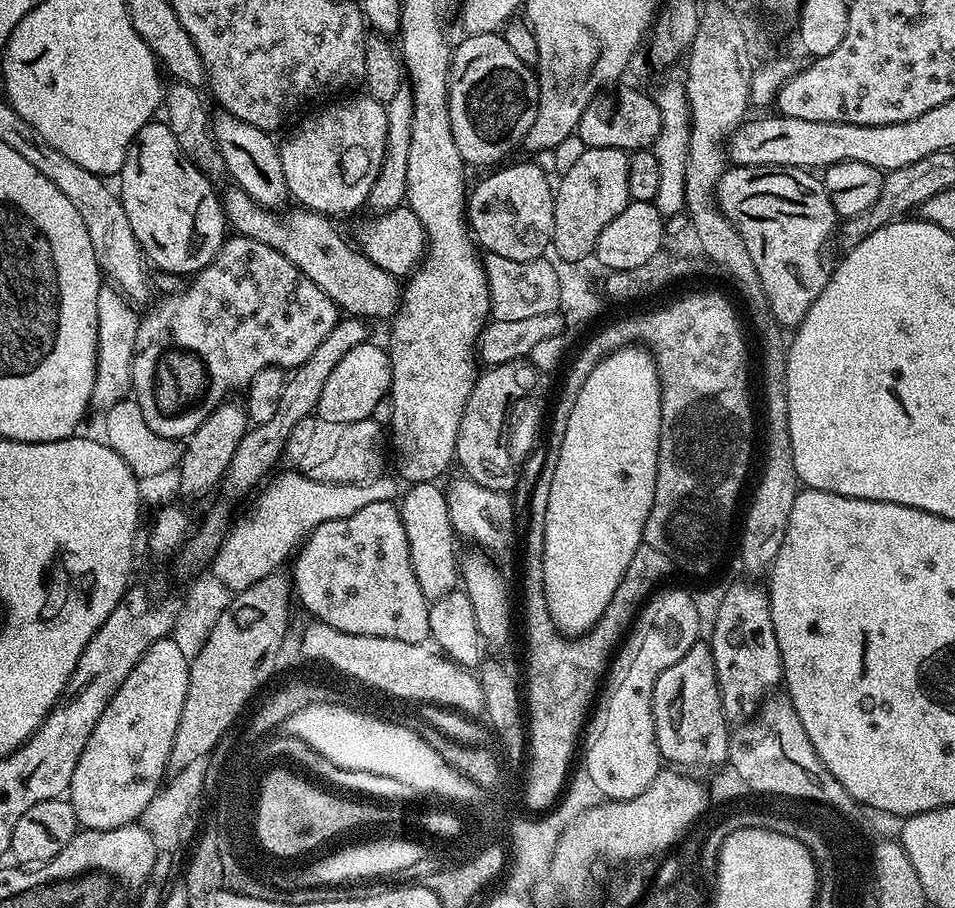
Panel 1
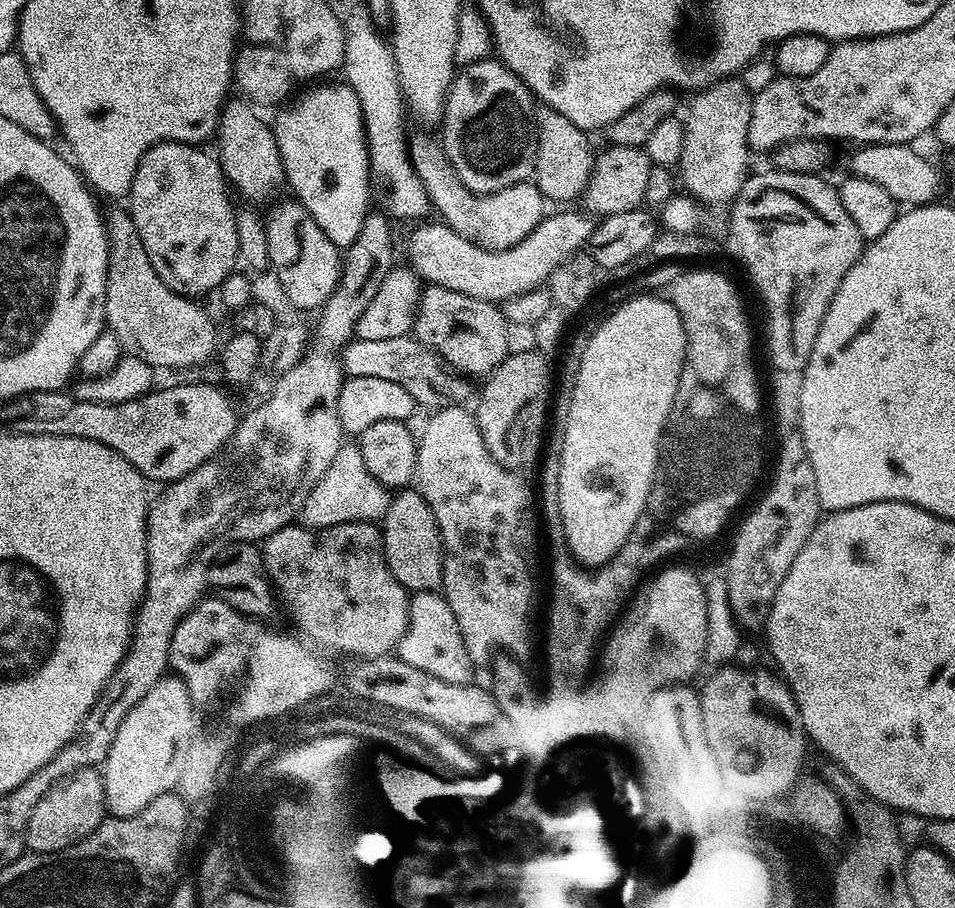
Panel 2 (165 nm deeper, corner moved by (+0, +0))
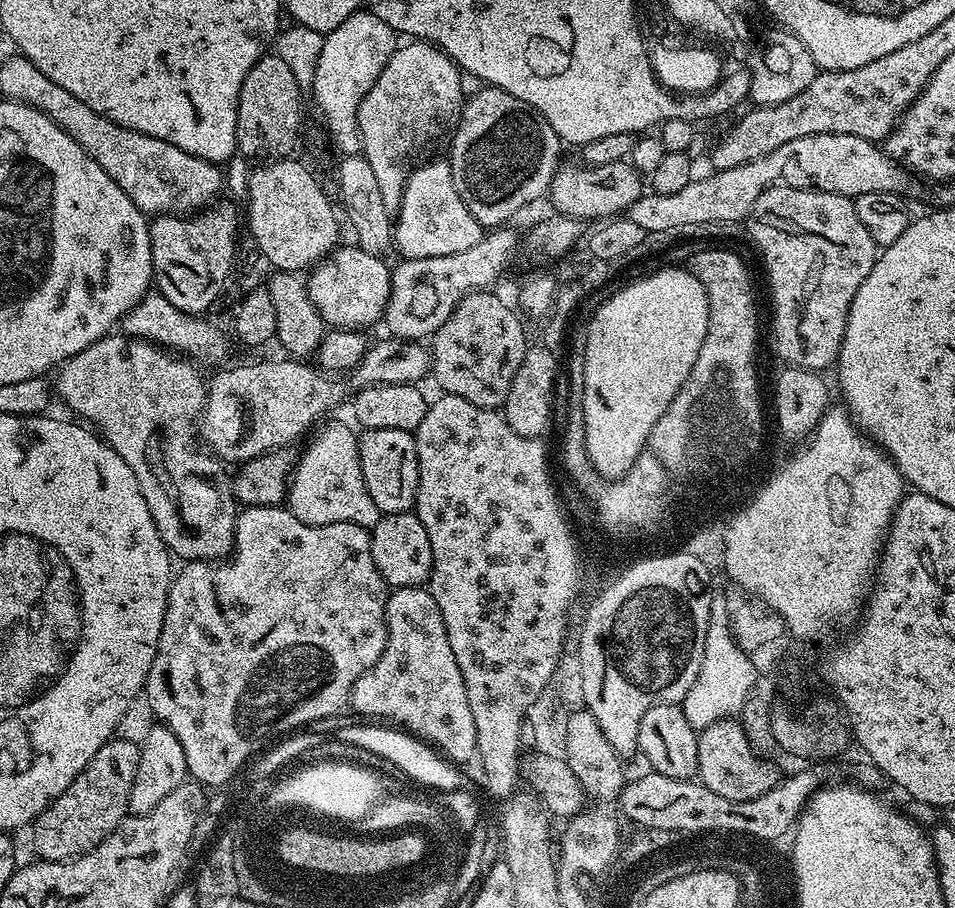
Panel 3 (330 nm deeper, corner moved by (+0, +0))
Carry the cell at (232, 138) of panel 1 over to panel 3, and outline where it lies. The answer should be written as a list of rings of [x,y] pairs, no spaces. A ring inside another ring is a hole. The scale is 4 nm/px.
[[[340,246],[330,258],[307,273],[310,302],[317,308],[325,325],[336,330],[365,330],[371,324],[381,323],[392,285],[392,273],[389,265],[384,263],[381,257],[364,250]]]

